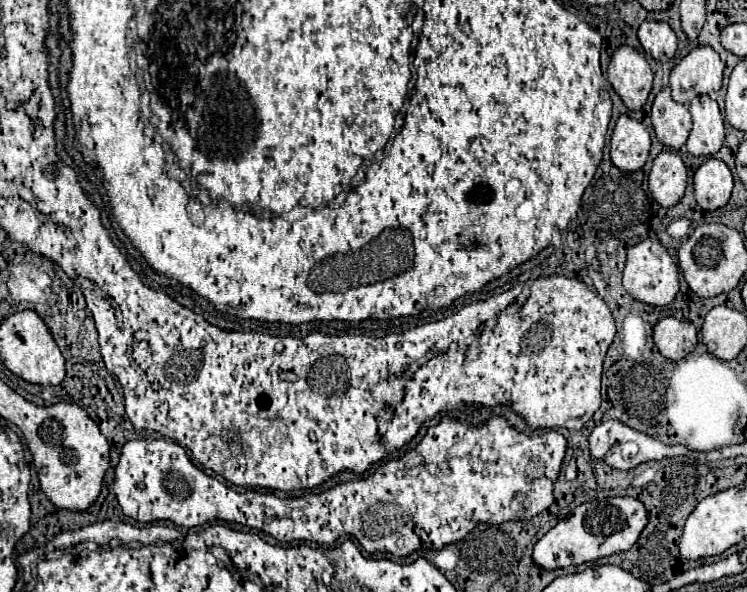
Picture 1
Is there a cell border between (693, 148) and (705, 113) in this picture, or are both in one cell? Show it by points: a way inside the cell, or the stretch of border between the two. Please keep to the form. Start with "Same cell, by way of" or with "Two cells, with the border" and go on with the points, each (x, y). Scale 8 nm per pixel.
Same cell, by way of (699, 132)

